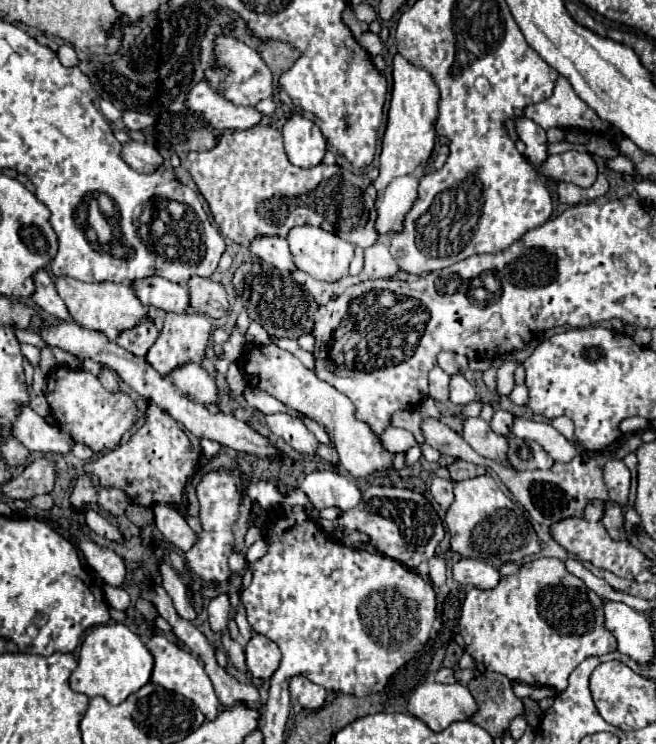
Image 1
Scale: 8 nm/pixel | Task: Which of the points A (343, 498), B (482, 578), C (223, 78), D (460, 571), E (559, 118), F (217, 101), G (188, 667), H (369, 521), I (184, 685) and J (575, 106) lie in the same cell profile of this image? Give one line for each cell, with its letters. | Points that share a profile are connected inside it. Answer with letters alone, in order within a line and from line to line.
A
B D
C
E J
F
G I
H

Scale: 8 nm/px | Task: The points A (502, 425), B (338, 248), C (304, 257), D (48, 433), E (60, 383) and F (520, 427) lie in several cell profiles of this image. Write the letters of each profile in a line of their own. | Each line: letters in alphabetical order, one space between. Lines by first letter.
A
B C
D
E
F

